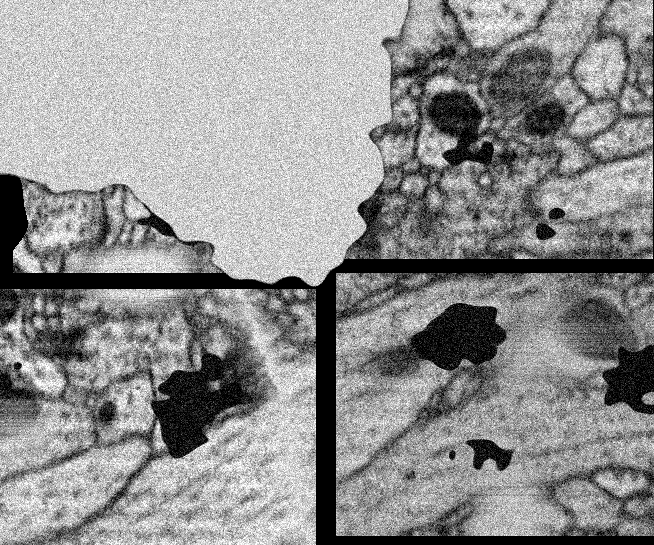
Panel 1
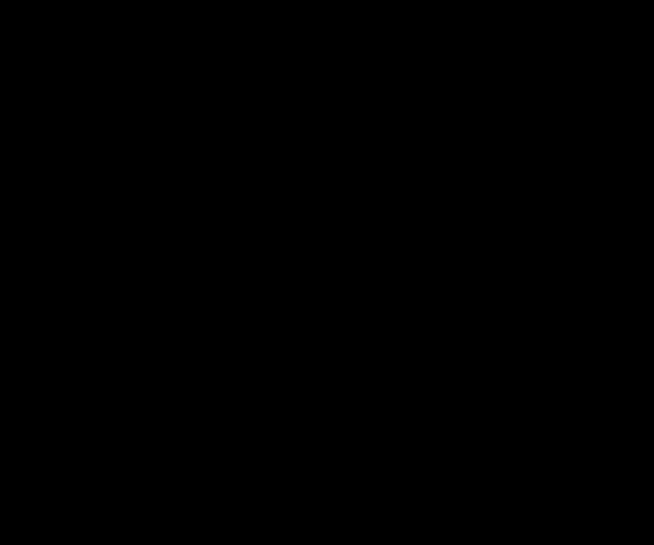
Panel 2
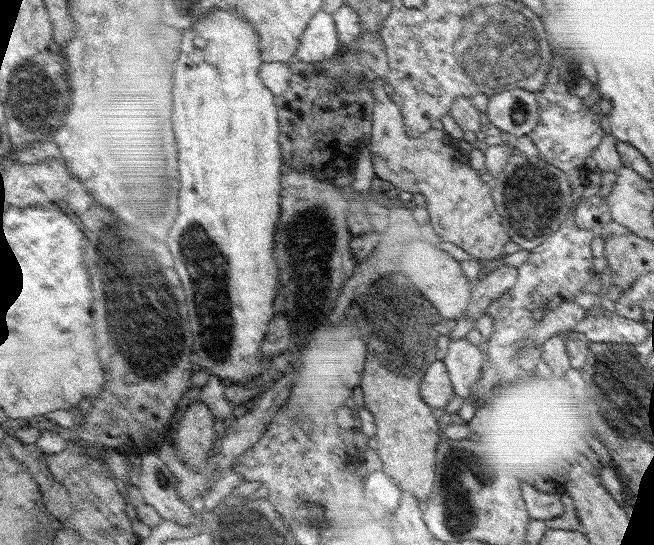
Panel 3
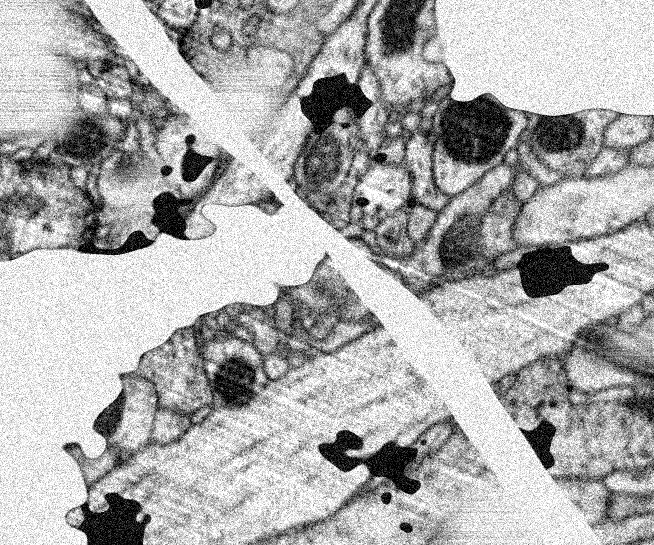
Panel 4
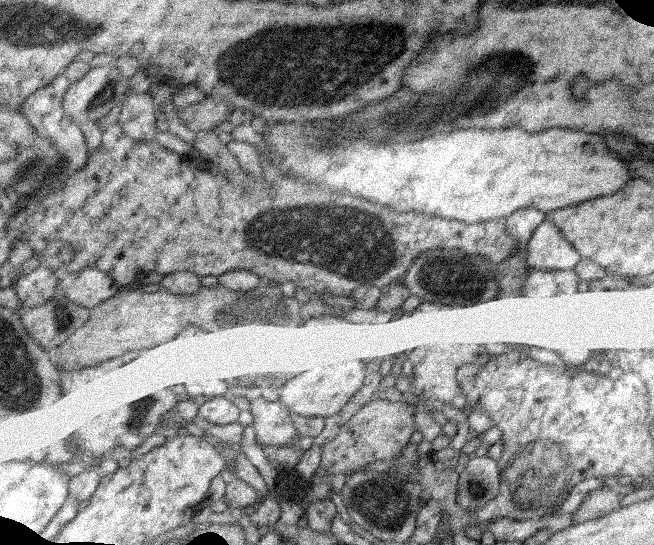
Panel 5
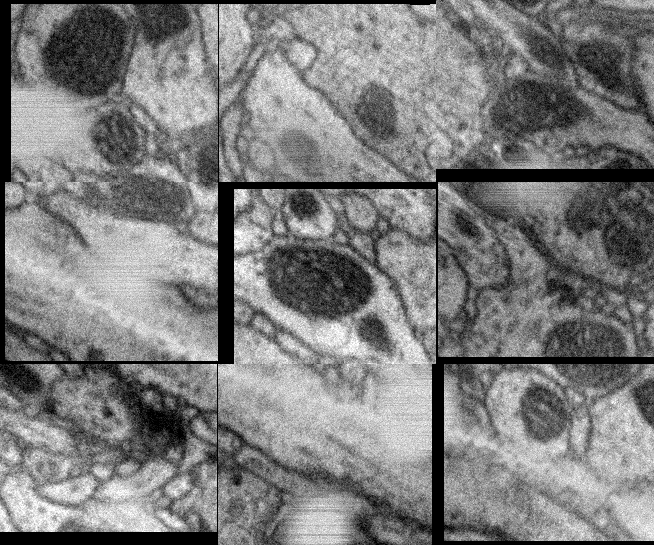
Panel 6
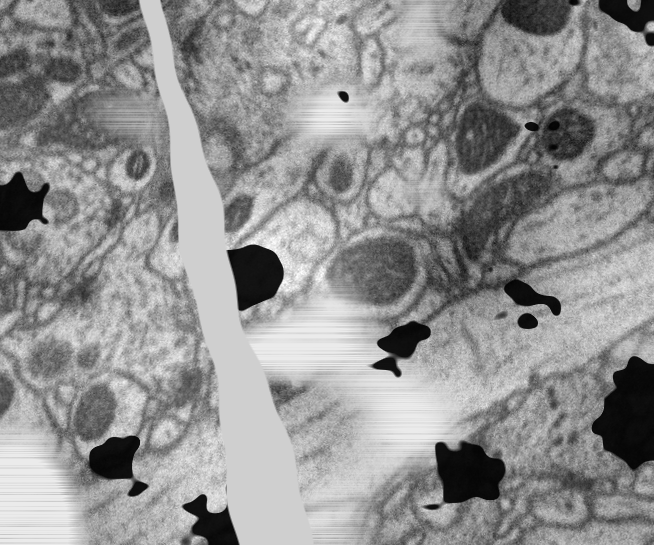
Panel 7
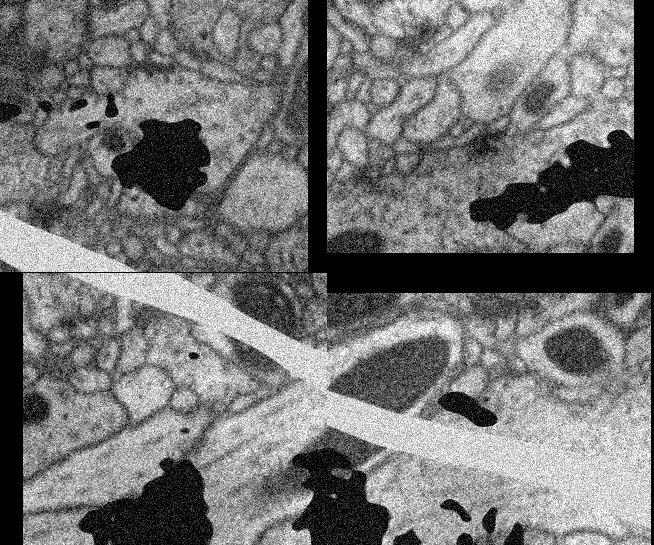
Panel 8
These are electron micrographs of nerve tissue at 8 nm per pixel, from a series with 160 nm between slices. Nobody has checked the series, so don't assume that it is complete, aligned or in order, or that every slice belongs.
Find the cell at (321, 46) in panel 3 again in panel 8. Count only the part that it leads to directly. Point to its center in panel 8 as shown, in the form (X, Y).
(145, 391)

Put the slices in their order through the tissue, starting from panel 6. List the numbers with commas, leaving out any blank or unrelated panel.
6, 7, 4, 1, 8, 5, 3

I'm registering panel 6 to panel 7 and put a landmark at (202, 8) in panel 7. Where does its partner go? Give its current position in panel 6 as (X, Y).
(465, 0)

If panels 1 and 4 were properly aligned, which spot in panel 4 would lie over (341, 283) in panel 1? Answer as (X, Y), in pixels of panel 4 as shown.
(319, 317)

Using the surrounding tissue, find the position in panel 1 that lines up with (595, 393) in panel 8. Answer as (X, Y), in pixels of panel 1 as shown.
(598, 366)

